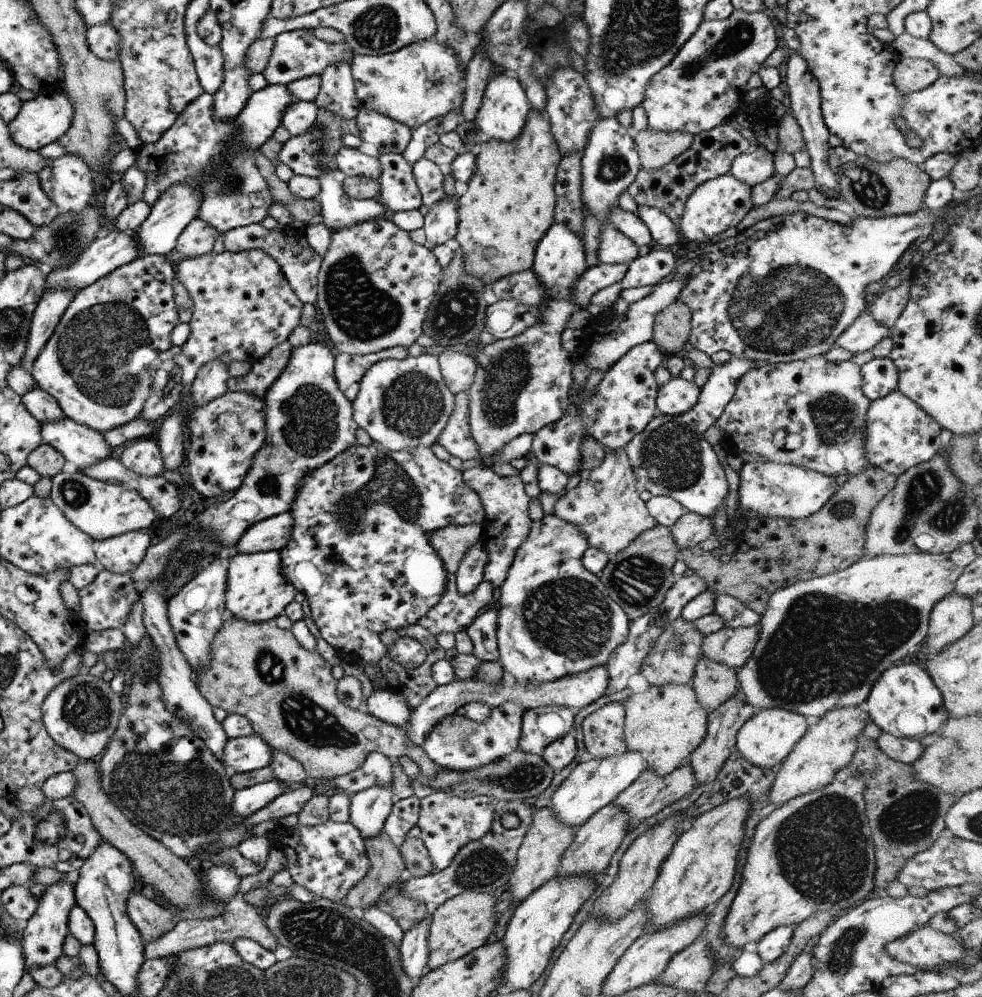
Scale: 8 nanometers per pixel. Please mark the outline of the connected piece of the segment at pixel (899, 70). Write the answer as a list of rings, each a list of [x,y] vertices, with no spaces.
[[[904,57],[898,60],[892,80],[896,90],[902,96],[908,96],[912,92],[920,92],[932,86],[939,77],[940,72],[930,60]]]

